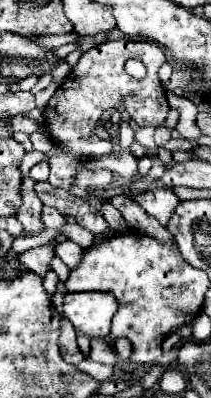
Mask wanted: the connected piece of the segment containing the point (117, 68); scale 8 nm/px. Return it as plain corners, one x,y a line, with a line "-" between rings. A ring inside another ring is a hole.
107,40
91,50
87,50
79,64
71,70
69,78
61,84
61,88
53,94
53,98
47,102
43,110
45,128
49,132
49,138
53,146
59,150
57,156
49,158
51,174
49,182
57,188
71,190
75,186
75,176
85,166
83,162
87,158
103,156
111,153
112,144
95,134
95,126
105,110
111,108
123,108
131,116
131,120
137,126
151,126
157,128
167,120
169,104
163,92
163,86
159,82
157,70
161,64
165,64
165,50
155,42
137,42
137,40
-
129,60
143,60
147,68
145,80
137,80
129,76
123,68
123,64

